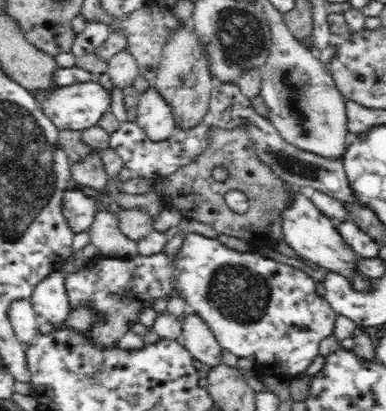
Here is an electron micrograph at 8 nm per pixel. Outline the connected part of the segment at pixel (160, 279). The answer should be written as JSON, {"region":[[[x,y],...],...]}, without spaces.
{"region":[[[187,233],[175,257],[169,257],[166,252],[155,253],[154,255],[143,256],[138,254],[134,259],[122,259],[122,258],[110,258],[110,257],[97,257],[93,261],[88,261],[87,265],[80,268],[77,272],[73,271],[65,275],[65,285],[68,293],[68,300],[71,309],[77,309],[79,306],[90,306],[90,308],[96,309],[96,312],[100,314],[100,319],[92,325],[92,329],[85,333],[86,338],[90,338],[93,345],[97,345],[100,348],[111,349],[117,348],[118,341],[131,331],[131,326],[139,322],[139,316],[142,311],[153,308],[153,304],[157,300],[168,301],[171,294],[178,294],[184,302],[186,302],[187,310],[192,313],[201,315],[202,320],[210,326],[210,330],[214,333],[214,338],[217,339],[221,345],[222,350],[228,350],[230,353],[242,357],[254,357],[255,367],[250,374],[256,375],[258,378],[262,377],[261,381],[266,383],[268,387],[288,387],[290,381],[297,377],[302,377],[302,374],[306,373],[307,369],[310,369],[310,364],[314,361],[314,358],[319,355],[320,343],[322,340],[331,337],[334,334],[335,322],[337,315],[333,311],[332,307],[316,293],[316,282],[305,272],[297,269],[296,267],[280,263],[265,256],[261,256],[256,251],[250,252],[238,252],[237,250],[224,246],[216,238],[209,238],[204,235],[196,233]]]}

